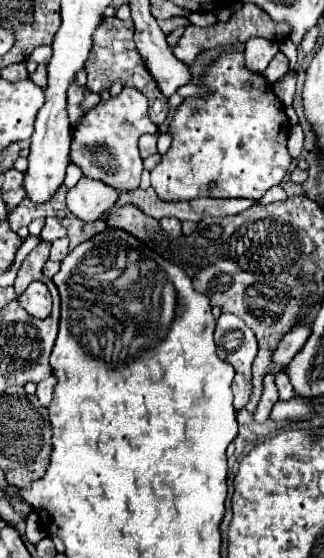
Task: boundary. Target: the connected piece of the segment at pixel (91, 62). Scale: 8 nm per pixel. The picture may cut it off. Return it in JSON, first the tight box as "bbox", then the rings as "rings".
{"bbox":[86,16,168,124],"rings":[[[112,16],[112,18],[106,18],[106,20],[100,24],[100,28],[98,28],[96,34],[94,34],[94,46],[92,46],[90,58],[88,58],[88,62],[86,62],[86,74],[88,74],[88,84],[86,84],[86,88],[88,88],[90,92],[96,92],[96,94],[100,94],[104,88],[108,90],[114,82],[120,82],[124,88],[126,88],[126,86],[136,88],[136,90],[140,90],[140,92],[148,98],[148,102],[150,102],[150,106],[148,106],[148,116],[152,118],[152,122],[154,122],[154,124],[162,124],[162,122],[166,120],[166,116],[168,116],[166,96],[160,94],[160,90],[158,90],[154,78],[148,74],[144,62],[140,60],[140,54],[138,54],[138,50],[136,50],[136,46],[134,46],[132,36],[134,36],[134,22],[130,22],[130,20],[124,22],[124,20],[118,20],[116,16]]]}

